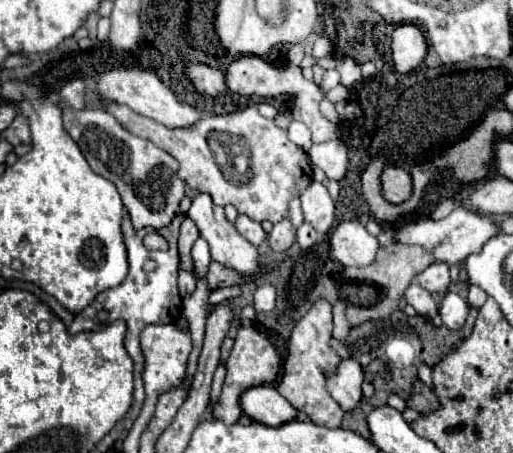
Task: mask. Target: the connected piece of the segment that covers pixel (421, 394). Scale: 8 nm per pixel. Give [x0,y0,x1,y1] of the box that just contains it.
[408,381,438,413]

